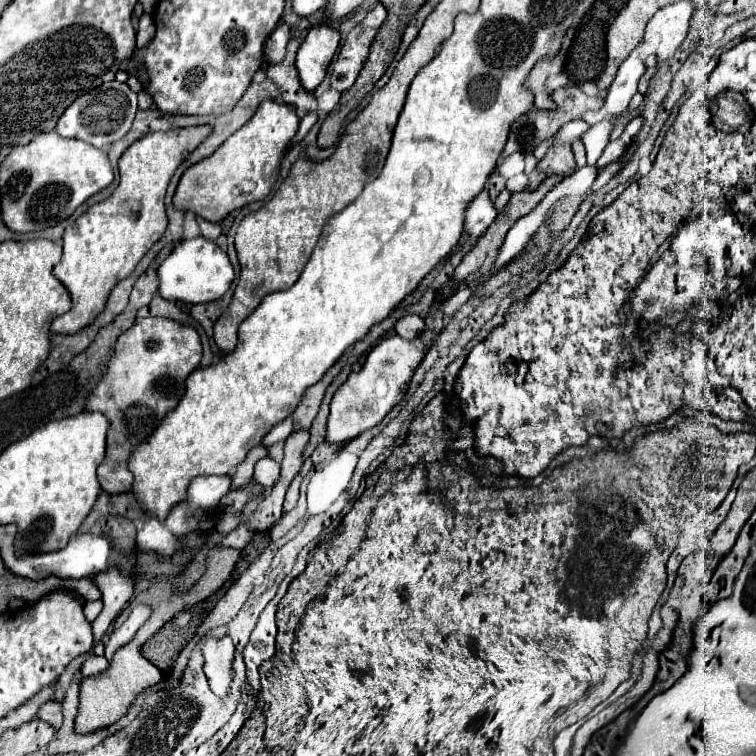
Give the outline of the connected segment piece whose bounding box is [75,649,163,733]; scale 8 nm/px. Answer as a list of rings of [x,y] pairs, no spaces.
[[[117,649],[105,673],[99,673],[97,677],[87,677],[81,681],[81,703],[79,703],[79,713],[75,719],[75,731],[91,733],[115,723],[119,717],[127,713],[135,697],[143,689],[159,683],[161,677],[163,677],[161,671],[153,667],[143,655],[139,655],[139,649]]]

